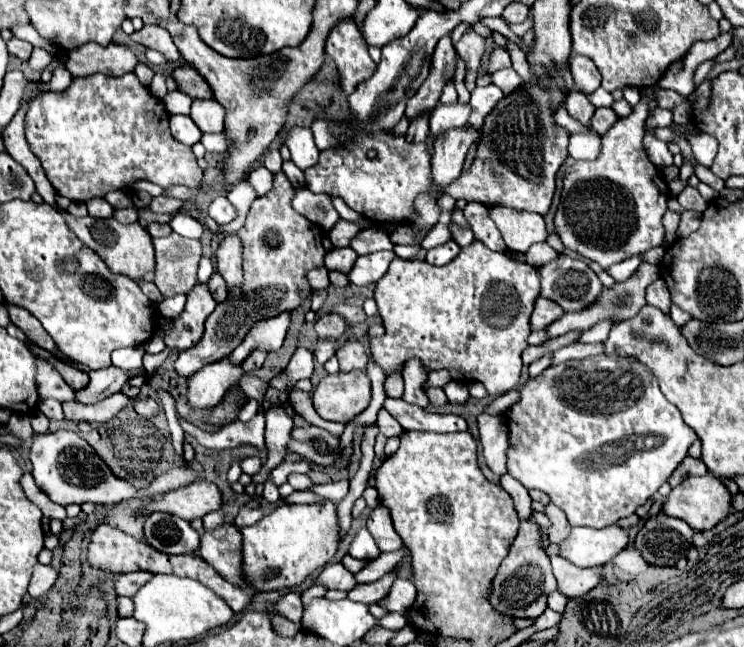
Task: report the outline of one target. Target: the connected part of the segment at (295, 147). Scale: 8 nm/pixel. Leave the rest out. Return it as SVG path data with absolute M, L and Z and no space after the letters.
M292 129L286 147L292 153L292 161L303 171L318 162L320 151L314 145L314 137L310 129Z

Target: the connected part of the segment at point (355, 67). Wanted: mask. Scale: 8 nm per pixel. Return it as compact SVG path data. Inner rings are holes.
M352 19L340 21L328 41L326 41L326 53L334 59L338 69L338 83L346 95L350 95L358 83L366 81L374 75L376 63L368 55L368 45L358 33L358 27Z

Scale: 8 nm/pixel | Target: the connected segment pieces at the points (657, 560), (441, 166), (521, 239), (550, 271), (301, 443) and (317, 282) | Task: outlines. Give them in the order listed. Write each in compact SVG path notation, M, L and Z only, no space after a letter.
M660 513L638 531L634 547L652 565L676 565L692 547L694 531L680 519Z
M462 127L450 129L434 141L434 155L432 155L432 175L434 185L450 185L462 173L462 165L466 159L466 151L478 139L478 131Z
M492 207L490 217L500 229L504 243L510 251L526 253L530 245L546 241L548 237L544 219L538 213L516 211L516 209L506 209L506 207Z
M560 255L558 259L542 265L542 269L538 269L538 275L540 275L540 297L546 297L546 299L558 303L564 311L584 309L602 291L602 283L600 283L598 275L584 261L572 259L568 255Z
M304 427L292 431L290 451L306 457L314 465L330 467L340 457L340 437L320 427Z
M320 267L320 269L310 269L310 273L306 273L306 279L310 281L310 287L316 289L326 289L330 285L328 281L328 269Z

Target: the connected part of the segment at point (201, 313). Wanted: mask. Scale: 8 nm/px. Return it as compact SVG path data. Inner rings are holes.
M196 285L188 293L188 301L184 305L184 311L174 317L174 323L164 325L158 323L156 335L166 343L168 349L184 351L194 347L202 335L204 335L204 321L214 311L216 301L212 299L206 285Z

